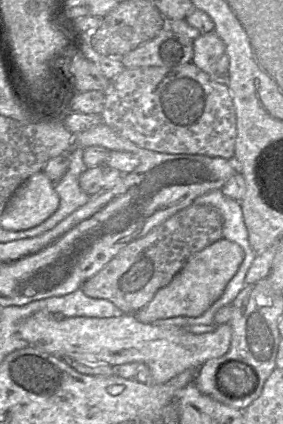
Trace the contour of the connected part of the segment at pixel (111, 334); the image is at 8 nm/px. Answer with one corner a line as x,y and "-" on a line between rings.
47,311
37,312
24,319
18,326
20,337
32,347
62,359
73,359
82,363
109,364
115,368
120,365
139,362
147,365
153,376
153,383
162,385
187,369
198,369
206,361
223,356
228,352
232,340
232,329
229,324
217,325
213,332
193,334
186,327
161,327
155,324
144,324
135,318
135,314
126,313
111,318
71,317
52,314

